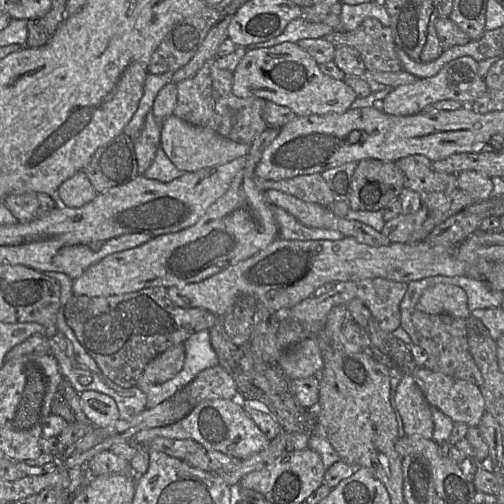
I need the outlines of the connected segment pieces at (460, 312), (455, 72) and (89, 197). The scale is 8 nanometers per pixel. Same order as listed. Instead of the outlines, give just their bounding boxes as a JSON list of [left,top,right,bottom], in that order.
[[416,284,470,319],[382,56,486,116],[58,171,98,208]]

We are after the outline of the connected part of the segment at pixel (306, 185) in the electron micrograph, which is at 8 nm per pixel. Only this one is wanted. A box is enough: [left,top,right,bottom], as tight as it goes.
[253,173,335,208]

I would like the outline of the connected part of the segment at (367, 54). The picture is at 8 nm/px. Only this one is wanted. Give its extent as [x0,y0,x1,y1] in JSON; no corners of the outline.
[323,18,403,73]

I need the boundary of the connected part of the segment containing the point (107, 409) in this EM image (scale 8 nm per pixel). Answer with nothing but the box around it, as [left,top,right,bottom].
[79,391,119,428]

